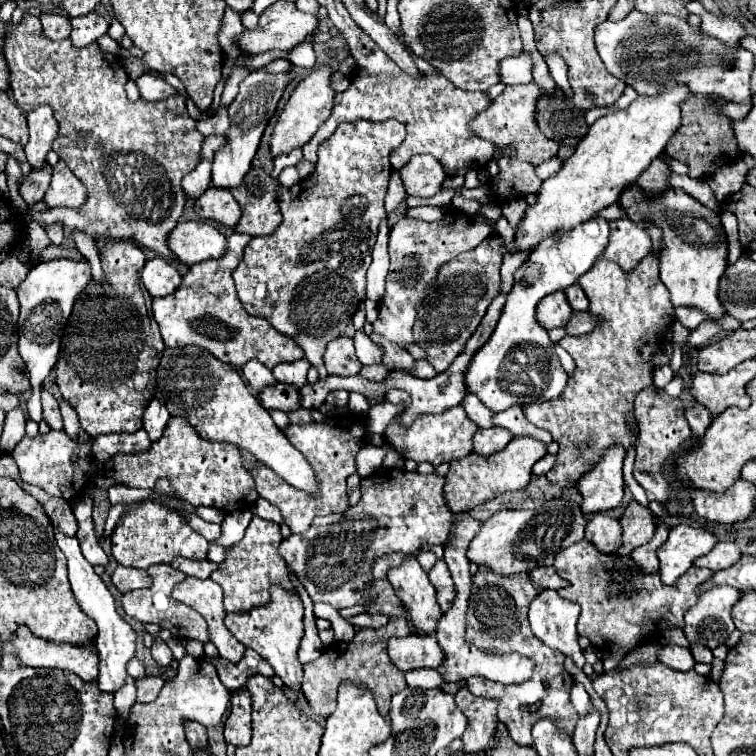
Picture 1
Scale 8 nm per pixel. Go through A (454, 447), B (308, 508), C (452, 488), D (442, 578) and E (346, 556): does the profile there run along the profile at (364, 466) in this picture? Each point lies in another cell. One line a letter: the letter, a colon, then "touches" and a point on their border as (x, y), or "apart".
A: touches (390, 444)
B: touches (357, 454)
C: apart
D: apart
E: touches (372, 473)

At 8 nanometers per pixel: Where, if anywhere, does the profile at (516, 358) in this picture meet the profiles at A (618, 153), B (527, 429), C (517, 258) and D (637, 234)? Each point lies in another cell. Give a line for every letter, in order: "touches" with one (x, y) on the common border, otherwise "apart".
A: touches (562, 235)
B: touches (509, 407)
C: touches (515, 272)
D: touches (608, 239)

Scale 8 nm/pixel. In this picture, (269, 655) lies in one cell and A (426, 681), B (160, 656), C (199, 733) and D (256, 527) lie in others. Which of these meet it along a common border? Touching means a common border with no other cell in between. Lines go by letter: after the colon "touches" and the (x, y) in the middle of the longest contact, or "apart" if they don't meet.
A: apart
B: apart
C: apart
D: touches (266, 603)

